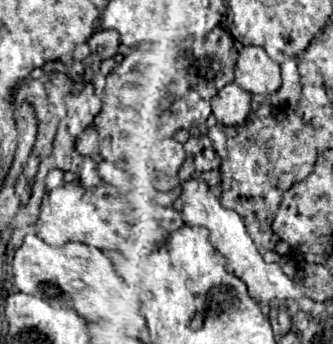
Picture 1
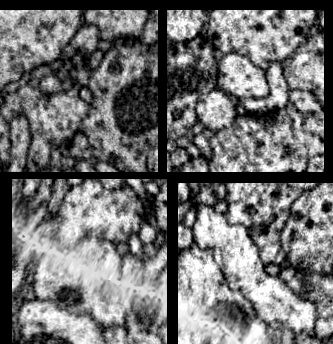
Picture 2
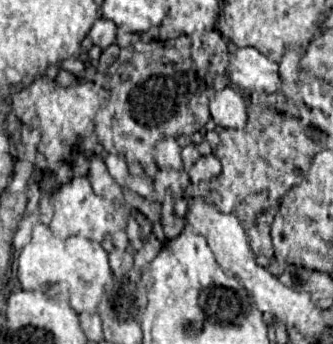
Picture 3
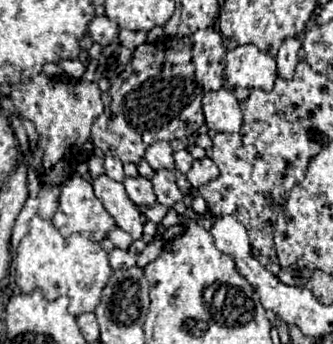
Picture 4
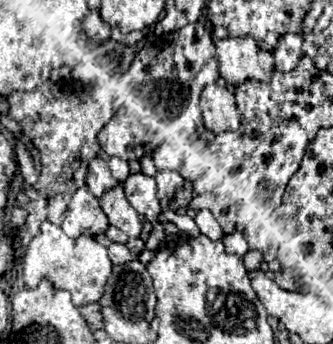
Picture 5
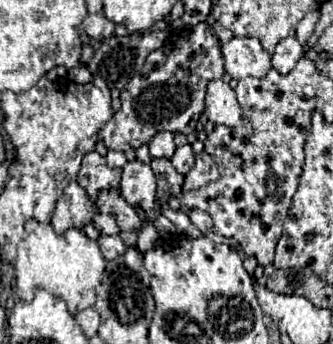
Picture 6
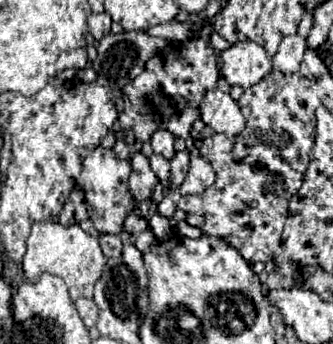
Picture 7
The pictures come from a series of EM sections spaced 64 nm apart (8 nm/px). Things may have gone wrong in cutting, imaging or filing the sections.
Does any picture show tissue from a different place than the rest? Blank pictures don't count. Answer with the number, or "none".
none

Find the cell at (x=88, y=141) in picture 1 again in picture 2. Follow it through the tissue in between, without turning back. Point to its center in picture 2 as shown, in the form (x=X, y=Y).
(x=80, y=149)

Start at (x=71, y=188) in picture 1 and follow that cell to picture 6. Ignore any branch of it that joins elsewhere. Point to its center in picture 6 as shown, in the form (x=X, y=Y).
(x=73, y=209)

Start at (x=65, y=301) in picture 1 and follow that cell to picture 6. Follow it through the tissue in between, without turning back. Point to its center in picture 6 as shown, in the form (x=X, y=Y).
(x=73, y=266)

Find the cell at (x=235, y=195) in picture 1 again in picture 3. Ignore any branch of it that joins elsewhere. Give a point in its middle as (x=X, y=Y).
(x=261, y=162)

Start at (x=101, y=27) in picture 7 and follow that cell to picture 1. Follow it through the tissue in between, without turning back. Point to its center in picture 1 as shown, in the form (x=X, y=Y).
(x=105, y=44)

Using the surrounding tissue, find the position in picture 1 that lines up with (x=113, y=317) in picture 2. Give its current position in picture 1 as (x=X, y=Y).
(x=96, y=309)

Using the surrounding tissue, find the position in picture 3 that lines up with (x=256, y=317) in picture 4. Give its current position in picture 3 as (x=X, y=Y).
(x=252, y=320)

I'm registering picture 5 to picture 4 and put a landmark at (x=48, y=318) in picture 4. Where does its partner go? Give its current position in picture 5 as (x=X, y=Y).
(x=52, y=312)

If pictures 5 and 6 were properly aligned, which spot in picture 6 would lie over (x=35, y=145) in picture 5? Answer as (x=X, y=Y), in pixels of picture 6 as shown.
(x=30, y=140)

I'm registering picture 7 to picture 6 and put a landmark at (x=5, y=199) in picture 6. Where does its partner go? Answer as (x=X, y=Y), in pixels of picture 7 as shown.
(x=13, y=202)

